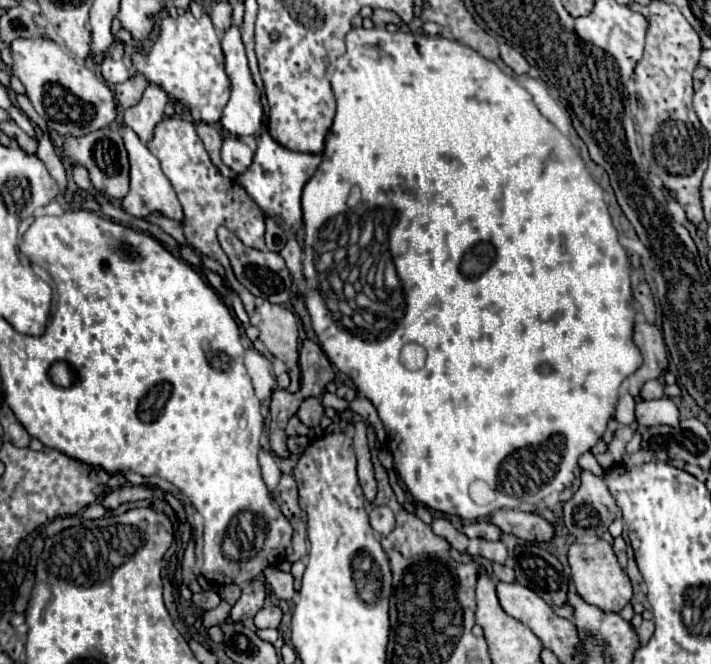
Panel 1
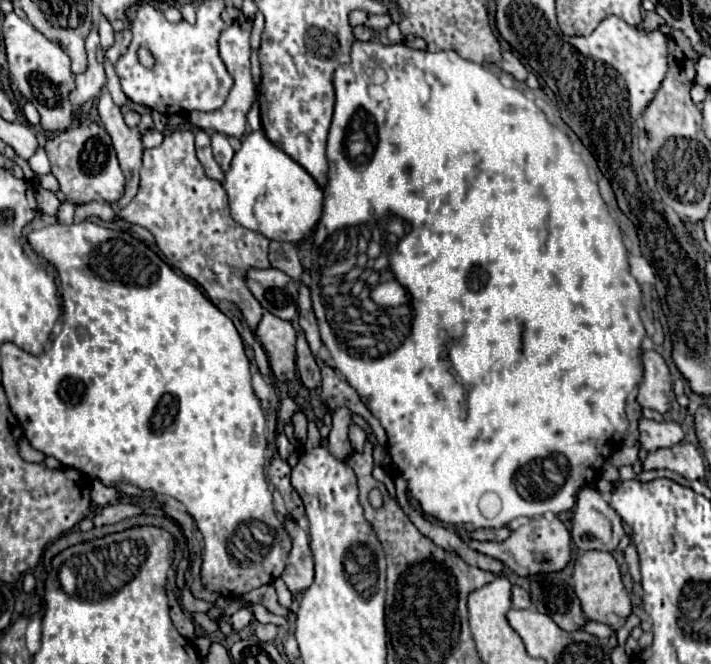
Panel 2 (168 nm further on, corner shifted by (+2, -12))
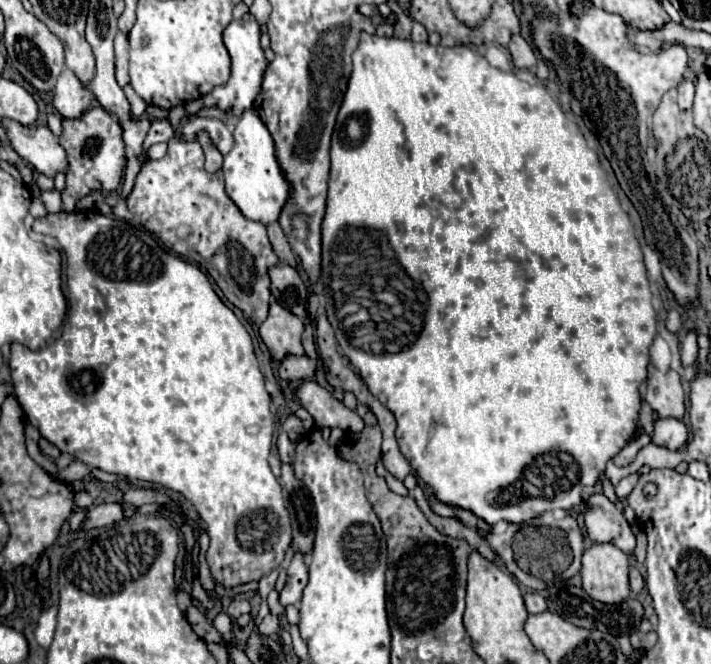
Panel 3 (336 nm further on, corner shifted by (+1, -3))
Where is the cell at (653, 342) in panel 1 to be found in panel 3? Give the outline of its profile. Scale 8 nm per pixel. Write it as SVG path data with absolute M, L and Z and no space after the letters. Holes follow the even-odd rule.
M654 365L648 367L648 387L644 399L660 417L676 417L684 415L684 389L680 383L680 375L668 369L662 373Z

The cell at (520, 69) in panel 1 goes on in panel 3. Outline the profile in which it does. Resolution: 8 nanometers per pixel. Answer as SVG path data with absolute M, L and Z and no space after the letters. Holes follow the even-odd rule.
M514 35L508 43L508 51L512 55L512 61L518 69L532 69L536 65L536 57L534 57L534 51L532 47L520 37L520 35Z

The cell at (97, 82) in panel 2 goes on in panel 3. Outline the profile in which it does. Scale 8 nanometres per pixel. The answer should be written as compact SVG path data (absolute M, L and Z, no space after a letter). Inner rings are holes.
M64 70L54 91L54 107L60 111L62 117L74 119L80 117L92 101L92 91L88 83L82 83L70 70Z

